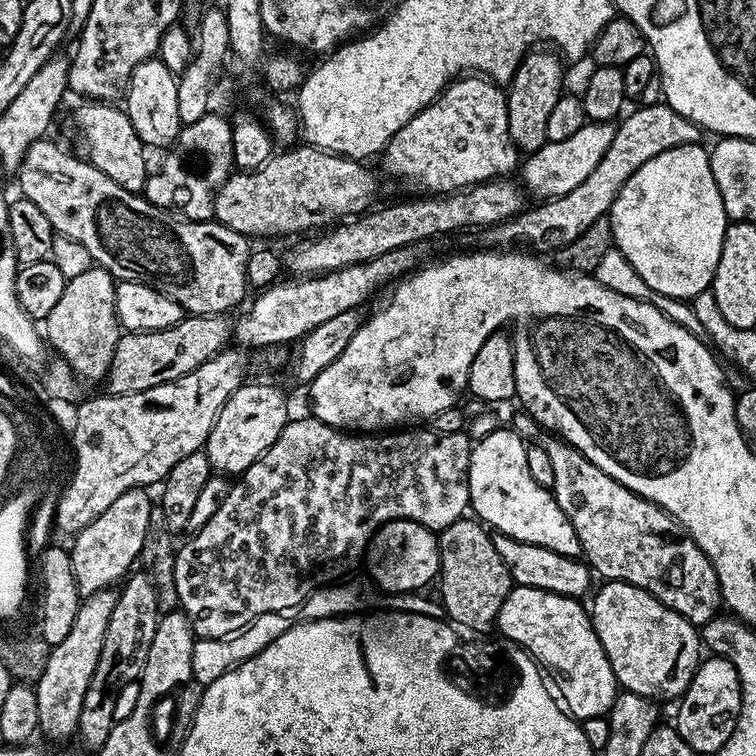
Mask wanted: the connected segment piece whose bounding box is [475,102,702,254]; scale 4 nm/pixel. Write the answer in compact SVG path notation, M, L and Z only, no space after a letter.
M661 102L636 106L630 112L616 124L614 142L610 142L606 154L602 154L602 162L598 162L593 172L579 186L574 186L570 194L545 199L537 203L540 204L537 208L525 207L523 212L508 220L479 229L475 233L476 240L480 243L477 245L487 246L492 250L527 250L533 254L555 254L562 246L574 242L574 238L578 238L578 234L582 234L593 222L598 222L598 218L611 213L614 198L618 198L618 190L626 186L626 180L630 178L630 174L634 174L634 170L638 170L638 166L650 162L650 158L658 158L662 150L701 143L702 129L694 122L682 118L682 114L675 112L669 104Z

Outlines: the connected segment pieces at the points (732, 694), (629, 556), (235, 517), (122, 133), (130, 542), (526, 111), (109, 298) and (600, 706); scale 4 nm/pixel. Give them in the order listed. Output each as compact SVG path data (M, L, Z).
M712 654L701 659L694 678L688 683L684 695L679 697L678 704L680 704L680 709L676 712L676 720L674 719L674 727L678 730L678 734L682 734L682 738L686 738L686 742L696 753L704 754L704 752L708 752L708 754L715 754L727 742L730 734L734 734L734 726L740 717L740 679L738 678L738 670L734 670L734 666L724 656Z
M559 438L543 441L554 466L551 493L578 534L583 559L605 581L621 580L646 590L691 624L703 626L722 608L720 583L710 558L669 512L634 494L610 474L598 470L577 448Z
M315 418L308 420L289 419L288 425L278 434L276 441L260 455L239 477L237 484L233 483L226 494L226 502L218 506L218 511L206 526L197 532L191 533L184 545L182 543L175 549L174 585L177 586L179 607L188 616L192 624L193 633L200 638L222 638L246 627L254 618L271 612L287 613L288 608L299 609L304 599L333 582L339 581L343 572L348 572L356 564L356 559L365 555L366 549L372 543L372 537L377 530L391 520L413 520L422 526L431 528L439 534L446 526L455 520L461 519L469 511L468 502L468 471L472 457L473 441L467 431L456 433L440 433L428 426L420 426L417 432L412 430L392 430L387 434L357 434L342 428L335 428L326 422Z
M103 100L80 102L80 105L76 108L76 128L80 131L81 138L84 139L84 148L88 151L86 159L89 164L92 164L98 170L102 170L102 174L106 174L106 178L114 178L114 182L118 182L118 186L122 186L122 190L143 193L144 184L150 175L148 160L144 157L146 146L138 138L127 111L123 107Z
M144 488L130 489L126 494L122 494L122 498L114 501L108 509L102 510L102 514L98 518L94 518L94 522L90 522L90 526L75 533L73 540L76 541L70 544L70 555L74 578L81 597L93 596L96 592L111 589L113 586L119 585L133 571L134 565L132 563L136 564L140 559L146 526L149 525L150 510L154 505L153 497L151 499L146 493Z
M530 50L525 54L506 88L510 138L515 142L517 149L523 150L525 153L537 152L542 145L548 143L546 125L550 114L554 111L554 105L558 103L565 91L565 61L555 51L540 51Z
M87 268L82 274L66 280L62 298L48 315L47 343L81 381L103 381L112 367L116 343L122 335L120 320L116 317L116 286L117 281L104 268Z
M518 584L510 589L506 602L502 602L502 610L498 610L496 615L495 627L504 639L513 640L519 648L523 648L545 673L553 672L550 680L554 688L556 683L555 691L559 699L566 705L567 711L582 722L586 718L605 715L611 709L618 695L618 685L614 670L606 658L606 650L602 650L602 642L592 625L589 609L585 605L583 608L580 603L575 596L563 596Z

